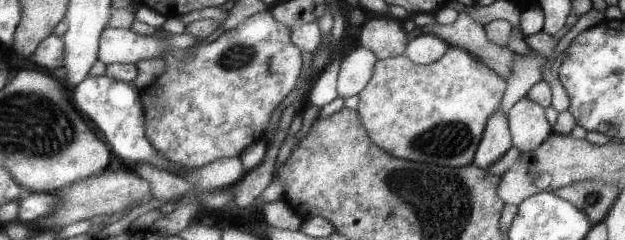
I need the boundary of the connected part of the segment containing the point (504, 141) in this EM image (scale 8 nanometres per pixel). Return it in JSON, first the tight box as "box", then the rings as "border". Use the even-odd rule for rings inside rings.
{"box":[473,108,513,170],"border":[[[499,108],[487,124],[473,164],[481,169],[489,170],[491,165],[502,159],[512,147],[513,139],[508,117],[505,117],[505,113]]]}

